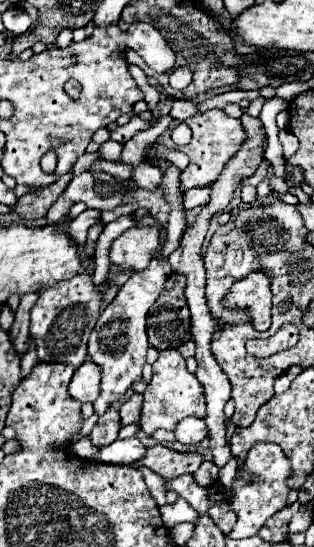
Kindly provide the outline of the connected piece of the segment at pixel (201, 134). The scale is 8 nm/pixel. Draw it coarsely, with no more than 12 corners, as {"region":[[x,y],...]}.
{"region":[[224,110],[186,120],[192,140],[174,146],[172,120],[158,144],[190,158],[180,190],[210,186],[244,130]]}

